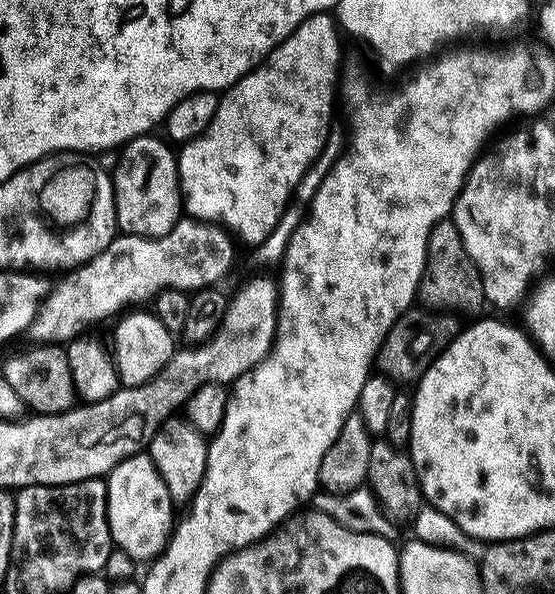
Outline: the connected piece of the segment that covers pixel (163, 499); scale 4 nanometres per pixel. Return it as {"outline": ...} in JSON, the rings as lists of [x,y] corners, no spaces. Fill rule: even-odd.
{"outline":[[[148,452],[133,453],[110,471],[105,481],[105,506],[116,548],[127,551],[138,563],[152,562],[165,550],[175,524],[175,503]]]}

